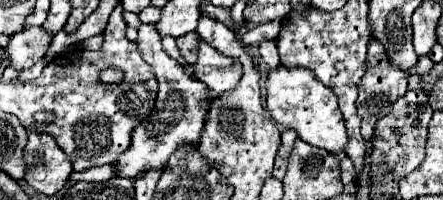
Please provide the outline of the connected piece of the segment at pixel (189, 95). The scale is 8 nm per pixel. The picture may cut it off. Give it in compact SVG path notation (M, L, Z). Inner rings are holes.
M143 24L139 28L139 40L137 40L139 52L143 56L143 60L153 68L153 74L157 76L159 82L159 94L155 100L155 106L147 118L147 122L141 122L141 126L137 126L137 130L133 130L133 138L131 138L131 146L129 150L125 150L125 154L121 154L117 158L115 166L115 176L121 178L139 178L141 174L149 172L149 170L165 170L169 156L175 154L175 150L179 148L197 148L201 132L205 128L205 118L207 118L207 110L213 102L213 96L209 96L209 88L187 76L181 66L165 54L165 50L161 48L161 34L157 34L157 24Z

